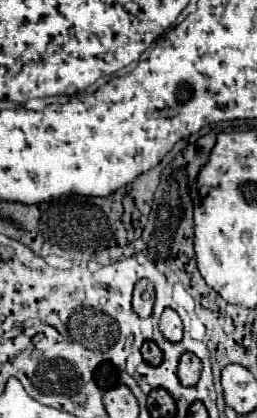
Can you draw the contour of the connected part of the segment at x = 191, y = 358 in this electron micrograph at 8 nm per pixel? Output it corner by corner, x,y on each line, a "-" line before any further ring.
187,352
179,360
179,380
183,386
195,386
201,376
201,362
195,354

